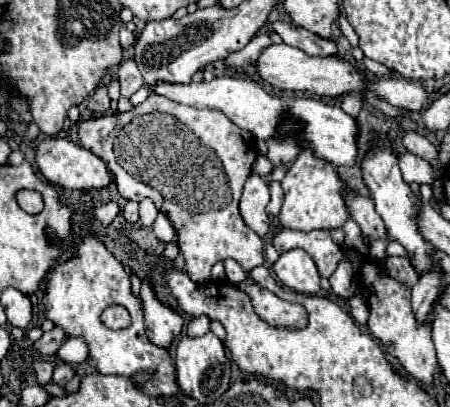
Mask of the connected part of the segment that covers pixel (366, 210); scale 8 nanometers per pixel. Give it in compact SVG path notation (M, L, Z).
M352 190L346 192L346 204L350 208L350 216L358 222L358 226L362 228L362 232L370 238L370 240L378 240L378 238L386 238L386 226L380 220L378 212L374 210L374 204L370 198L364 198Z

